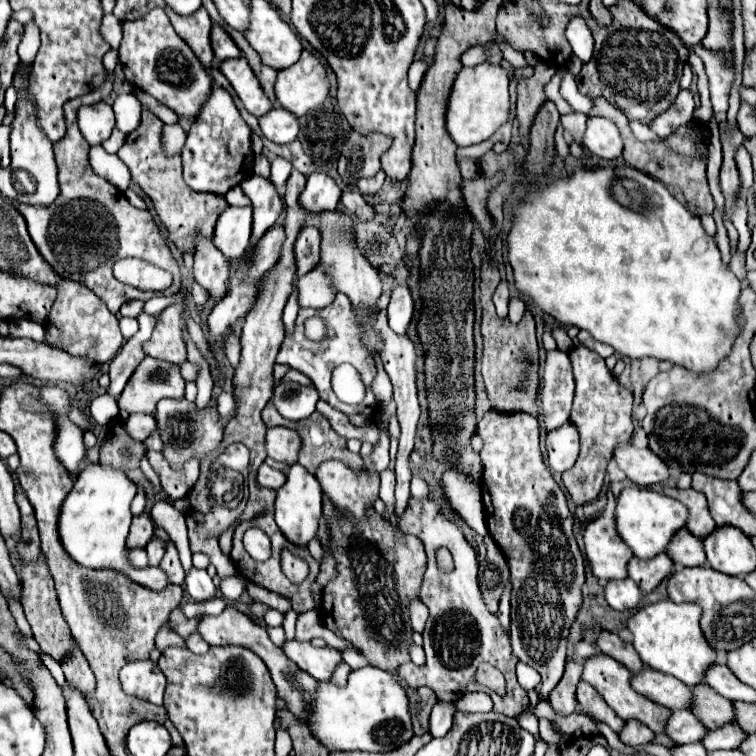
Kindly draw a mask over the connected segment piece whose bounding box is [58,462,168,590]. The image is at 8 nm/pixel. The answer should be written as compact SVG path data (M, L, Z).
M88 462L86 468L78 474L70 494L66 496L60 508L58 516L60 542L62 548L68 552L68 556L84 568L94 568L94 570L110 568L146 588L162 590L164 586L168 586L168 578L160 568L148 568L146 572L128 564L126 536L132 520L130 502L134 496L136 496L136 484L122 470L102 466L100 462Z

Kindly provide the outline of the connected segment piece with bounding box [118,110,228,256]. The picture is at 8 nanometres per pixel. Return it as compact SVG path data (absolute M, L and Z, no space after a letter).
M142 110L142 122L140 126L126 136L124 146L118 150L120 160L130 168L132 180L142 188L142 192L152 200L160 224L166 228L166 238L170 244L174 244L182 254L196 254L196 240L214 236L214 226L220 216L220 212L228 206L224 196L210 194L210 192L194 192L184 180L182 180L182 158L180 154L168 156L162 148L162 128L164 124L150 114L148 110Z

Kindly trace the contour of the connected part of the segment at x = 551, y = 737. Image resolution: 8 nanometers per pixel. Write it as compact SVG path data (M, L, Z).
M546 718L539 719L539 736L547 742L556 741L556 744L561 744L562 735L552 728L551 722Z

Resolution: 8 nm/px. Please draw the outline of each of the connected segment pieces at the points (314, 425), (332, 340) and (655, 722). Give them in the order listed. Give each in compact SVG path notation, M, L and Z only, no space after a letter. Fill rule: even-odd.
M272 402L266 404L266 408L262 410L262 420L266 426L286 426L298 432L298 436L302 438L302 448L298 454L298 462L308 470L308 472L316 472L318 464L324 460L342 460L344 464L348 464L350 468L362 468L362 458L358 454L352 454L346 450L346 440L340 438L328 424L328 420L324 416L320 416L318 412L314 412L310 418L300 420L300 422L290 422L284 420L276 408L272 406Z
M338 294L336 300L332 302L332 306L328 306L328 308L324 308L324 310L302 308L302 310L298 312L298 320L296 320L294 332L292 332L292 334L286 334L286 338L284 338L284 342L282 342L280 350L278 350L276 362L288 364L288 366L292 366L294 370L306 374L306 376L314 382L320 398L322 398L324 402L328 402L330 406L342 410L344 414L358 414L358 412L362 414L364 410L366 410L366 414L370 414L370 412L376 408L376 398L374 398L374 394L372 394L372 390L370 390L372 378L376 376L376 368L368 362L368 352L364 350L364 346L362 346L362 342L360 342L360 332L358 332L356 322L354 322L352 318L354 318L354 314L352 314L352 310L350 310L350 300L348 300L348 296L344 296L344 294ZM312 316L320 316L322 320L326 320L328 336L326 336L324 340L320 340L320 342L308 340L308 338L304 336L304 322L306 322L308 318L312 318ZM342 362L352 364L352 366L358 370L362 382L366 384L366 402L362 402L360 406L346 406L346 404L342 404L342 402L336 398L336 394L332 392L330 374L332 374L332 368L336 368L336 366L342 364Z
M594 654L590 658L584 660L584 670L582 670L582 680L592 684L596 688L596 692L604 698L604 702L622 718L622 720L630 720L636 718L642 724L646 724L650 730L654 732L664 732L664 720L668 718L668 708L654 704L652 700L640 696L638 692L634 692L630 688L630 676L632 672L628 668L624 668L620 662L616 662L614 658L606 656L606 654Z

